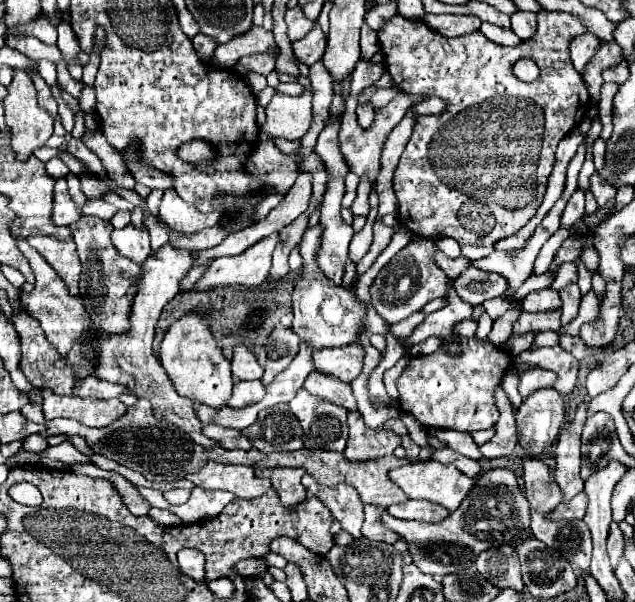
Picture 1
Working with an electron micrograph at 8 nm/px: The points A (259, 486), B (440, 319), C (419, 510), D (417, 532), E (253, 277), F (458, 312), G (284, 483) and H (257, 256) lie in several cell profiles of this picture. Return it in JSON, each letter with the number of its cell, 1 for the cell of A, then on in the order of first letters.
{"A":1,"B":2,"C":3,"D":4,"E":5,"F":2,"G":6,"H":5}

